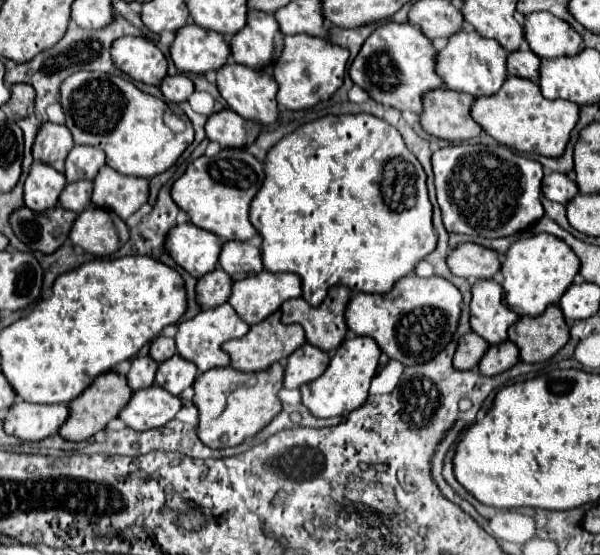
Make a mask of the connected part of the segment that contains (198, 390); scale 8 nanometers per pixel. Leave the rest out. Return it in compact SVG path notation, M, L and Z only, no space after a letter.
M272 363L272 367L258 373L240 373L232 367L210 369L196 377L194 405L198 407L198 439L212 449L226 449L240 445L242 441L256 435L264 425L268 425L282 409L276 393L282 385L284 367L282 363Z

